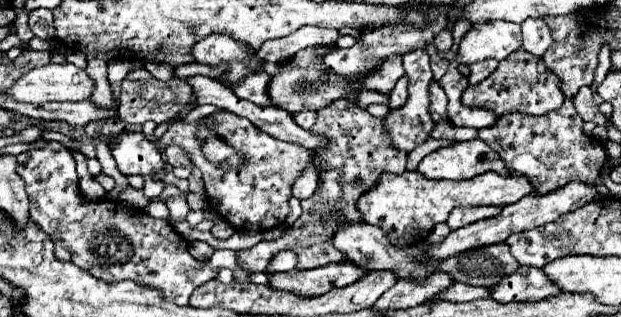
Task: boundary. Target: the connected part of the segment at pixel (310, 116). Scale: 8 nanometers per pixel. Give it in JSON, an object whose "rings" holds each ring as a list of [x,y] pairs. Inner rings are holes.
{"rings":[[[302,111],[302,113],[294,115],[294,121],[296,121],[300,127],[310,129],[310,127],[314,125],[314,121],[316,121],[316,111]]]}

